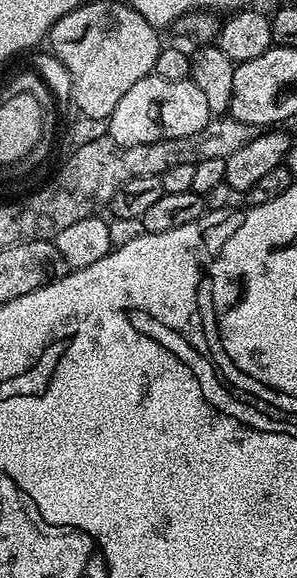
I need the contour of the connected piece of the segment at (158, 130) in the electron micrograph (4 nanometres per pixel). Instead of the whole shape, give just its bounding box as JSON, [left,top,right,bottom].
[108,74,211,146]

